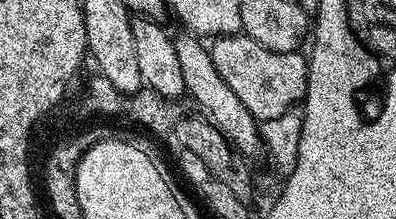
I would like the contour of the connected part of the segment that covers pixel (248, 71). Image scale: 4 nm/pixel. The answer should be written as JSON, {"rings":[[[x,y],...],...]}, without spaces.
{"rings":[[[241,33],[221,35],[214,45],[208,46],[211,59],[215,63],[215,71],[235,91],[235,95],[251,111],[258,123],[279,119],[287,110],[304,102],[307,91],[307,75],[309,62],[300,52],[276,53],[263,43],[255,43],[255,39]]]}

